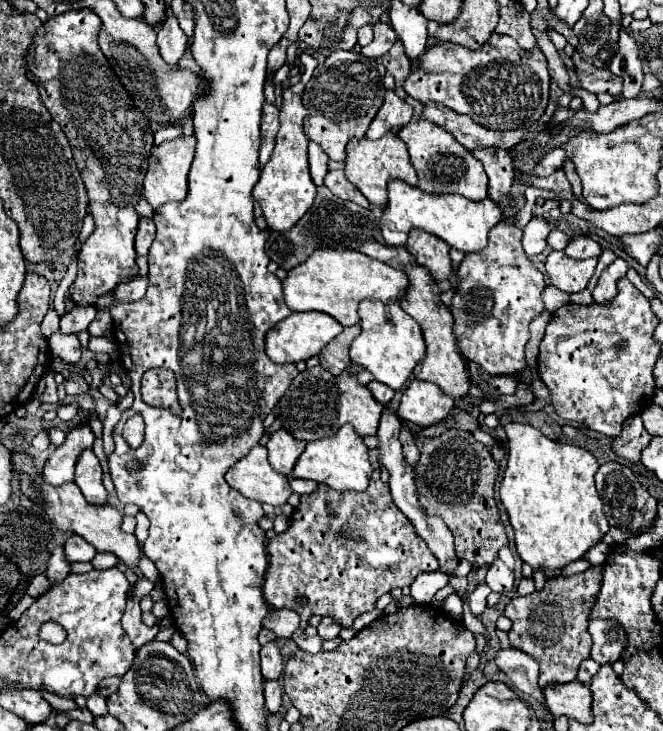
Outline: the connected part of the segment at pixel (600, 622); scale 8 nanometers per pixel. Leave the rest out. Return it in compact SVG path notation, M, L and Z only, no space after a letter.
M591 619L589 633L593 637L591 657L599 665L605 665L605 663L613 665L627 649L627 633L623 625L615 619Z

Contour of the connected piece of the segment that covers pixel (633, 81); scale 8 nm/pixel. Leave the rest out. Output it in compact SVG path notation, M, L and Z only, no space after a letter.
M619 25L619 49L615 57L609 63L609 69L619 75L623 81L623 97L639 97L641 85L643 85L643 65L639 59L641 45L635 41L635 37Z

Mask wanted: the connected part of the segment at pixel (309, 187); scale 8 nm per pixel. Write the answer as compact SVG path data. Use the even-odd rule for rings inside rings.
M289 89L283 93L281 103L281 129L275 139L273 155L267 167L261 169L261 177L253 189L253 199L259 201L263 209L263 217L273 231L289 231L313 205L317 187L309 175L309 161L307 161L307 135L303 131L303 119L307 117L307 109L301 101L301 95L291 93Z

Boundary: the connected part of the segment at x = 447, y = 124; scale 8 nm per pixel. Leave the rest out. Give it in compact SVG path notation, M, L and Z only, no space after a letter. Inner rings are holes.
M427 103L423 117L437 123L445 131L449 131L461 145L469 151L485 149L485 147L499 147L505 151L517 149L529 129L513 129L513 131L493 131L477 125L471 117L455 113L439 103Z

